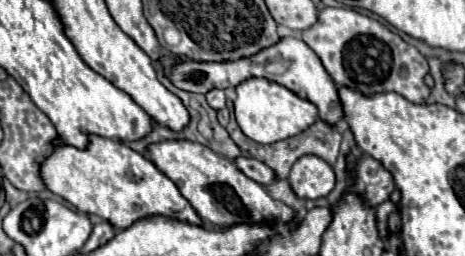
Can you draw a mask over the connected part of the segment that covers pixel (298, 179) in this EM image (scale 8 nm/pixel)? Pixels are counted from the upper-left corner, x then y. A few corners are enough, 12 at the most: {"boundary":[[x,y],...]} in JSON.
{"boundary":[[305,155],[289,183],[299,199],[319,199],[335,187],[321,157]]}

